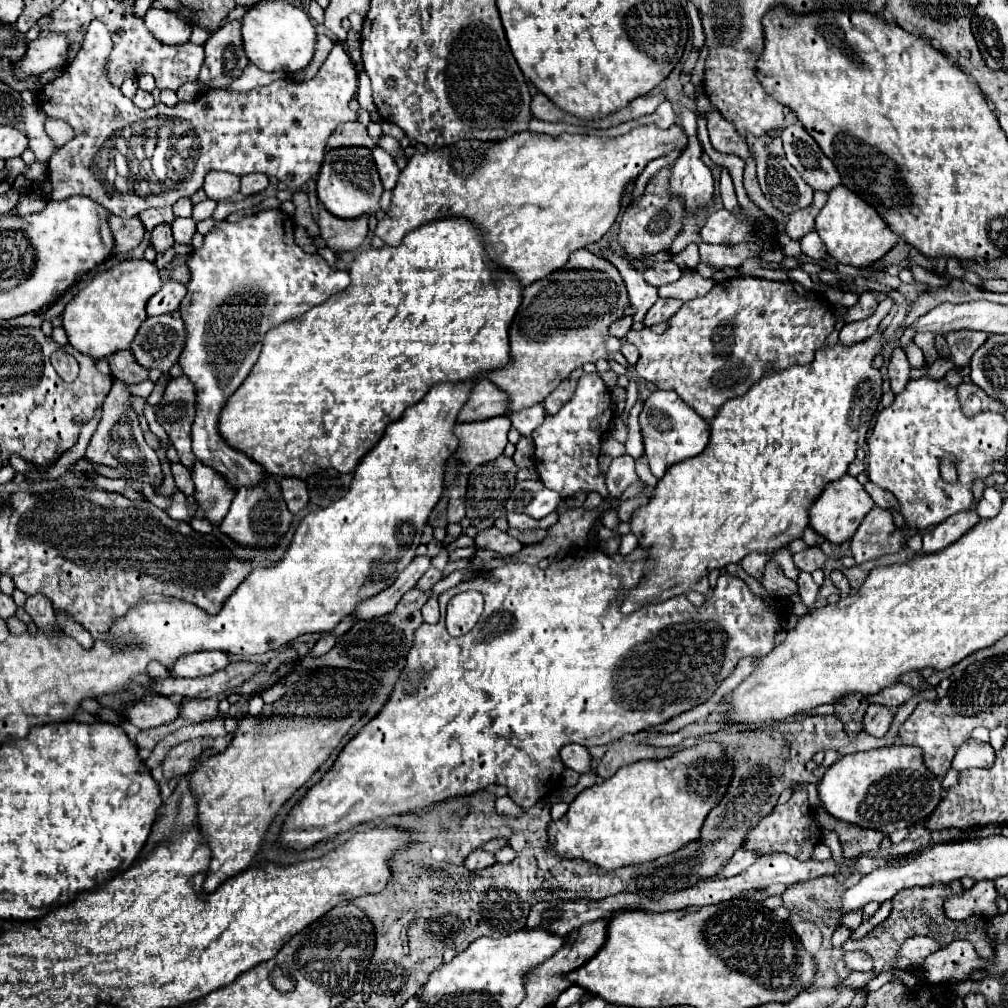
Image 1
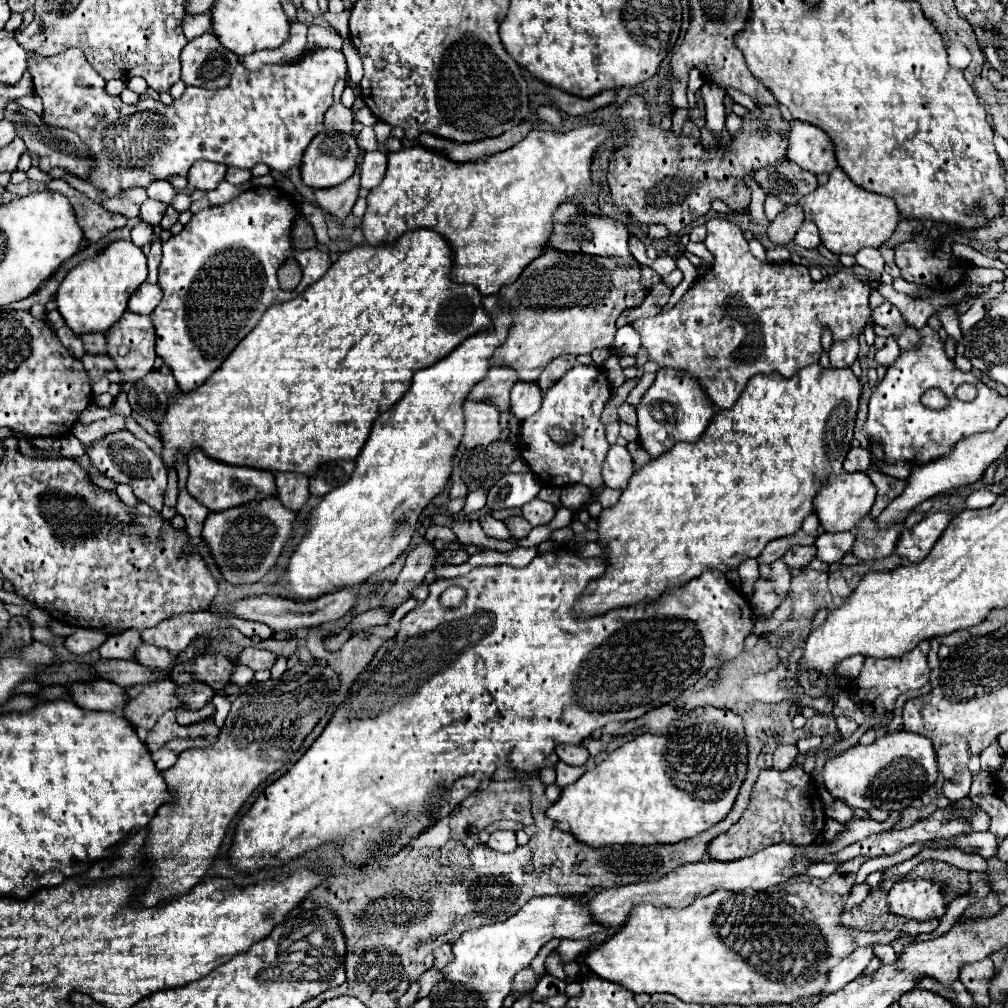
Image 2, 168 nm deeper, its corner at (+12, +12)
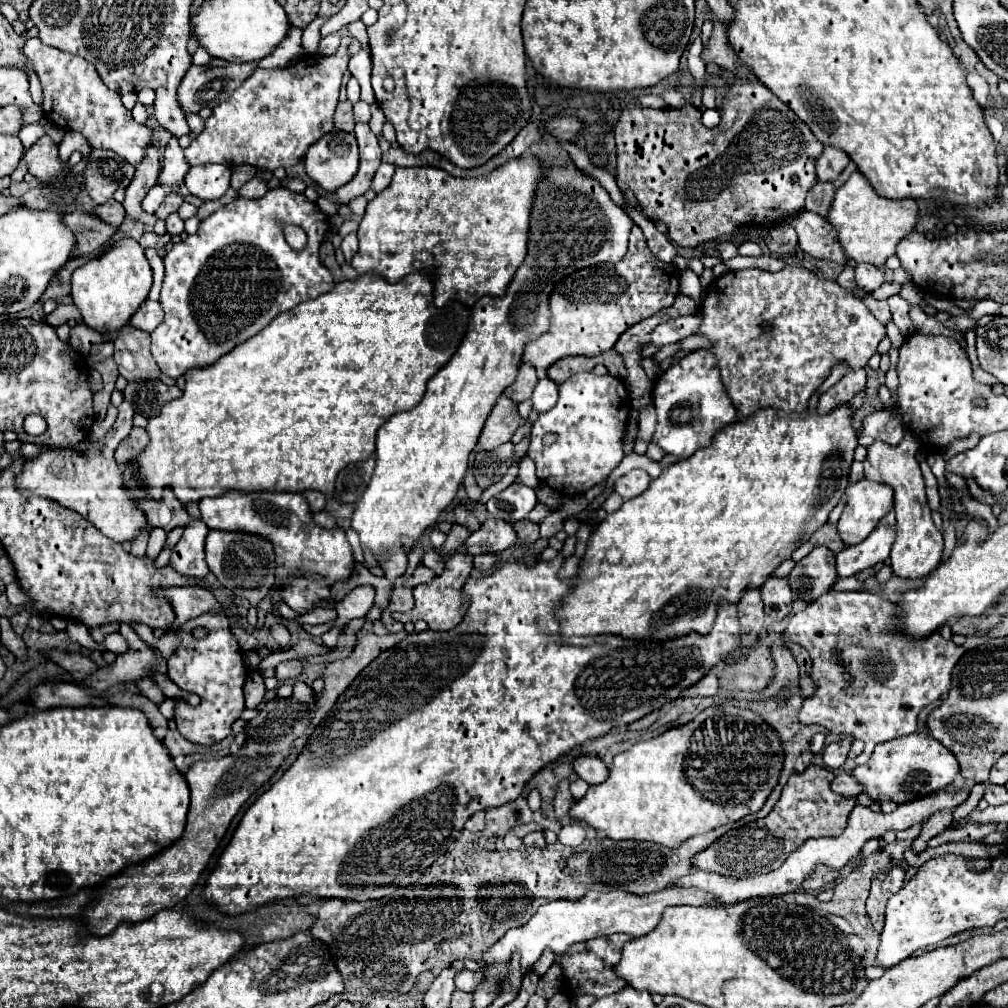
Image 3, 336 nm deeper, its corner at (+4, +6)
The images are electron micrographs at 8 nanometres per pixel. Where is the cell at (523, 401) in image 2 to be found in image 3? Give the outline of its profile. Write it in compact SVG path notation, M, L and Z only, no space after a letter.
M543 378L537 382L537 386L533 388L533 410L543 414L549 412L555 404L557 404L557 384L549 382L549 378Z

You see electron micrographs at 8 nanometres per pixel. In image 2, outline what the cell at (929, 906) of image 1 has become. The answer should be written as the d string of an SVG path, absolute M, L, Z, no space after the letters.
M883 880L877 886L873 886L869 896L861 904L857 904L855 908L847 910L841 916L843 926L857 928L857 930L873 930L873 932L889 928L889 930L904 931L912 936L933 932L938 927L937 920L923 922L903 920L903 918L897 918L889 912L887 904L885 904L885 896L893 884L895 884L893 880Z

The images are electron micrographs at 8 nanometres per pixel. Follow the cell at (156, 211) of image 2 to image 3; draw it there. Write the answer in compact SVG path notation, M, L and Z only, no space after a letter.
M169 194L167 198L165 198L165 202L157 208L157 212L155 212L155 216L159 218L159 220L167 220L167 216L169 214L173 214L173 212L177 212L177 208L181 206L181 202L183 202L183 196L179 196L179 194Z

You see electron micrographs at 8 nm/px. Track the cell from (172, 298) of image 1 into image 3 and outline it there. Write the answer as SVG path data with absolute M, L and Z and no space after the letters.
M145 300L139 310L131 316L131 326L145 330L145 332L153 332L157 328L157 324L161 324L163 320L163 308L159 302L155 300Z

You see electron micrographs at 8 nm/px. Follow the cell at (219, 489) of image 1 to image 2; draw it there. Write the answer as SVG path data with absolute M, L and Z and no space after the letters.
M181 490L177 498L177 514L185 518L185 532L189 536L189 542L185 544L185 548L189 548L189 552L195 552L201 542L201 528L209 510L197 500L193 500L193 496L187 494L187 490Z

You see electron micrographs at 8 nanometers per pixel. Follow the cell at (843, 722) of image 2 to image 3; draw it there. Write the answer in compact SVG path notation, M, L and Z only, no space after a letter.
M843 736L841 740L829 744L823 750L823 762L825 762L825 766L829 766L829 768L841 768L843 762L847 760L851 744L853 744L853 736Z

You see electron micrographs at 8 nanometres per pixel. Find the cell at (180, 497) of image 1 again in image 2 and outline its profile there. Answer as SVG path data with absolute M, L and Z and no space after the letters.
M121 430L117 434L107 434L99 442L95 442L87 450L87 456L97 466L99 472L103 472L107 478L115 480L117 484L129 484L139 502L145 502L151 508L155 508L157 512L161 512L163 494L167 488L167 468L165 468L161 456L157 456L145 442L137 440L131 432Z

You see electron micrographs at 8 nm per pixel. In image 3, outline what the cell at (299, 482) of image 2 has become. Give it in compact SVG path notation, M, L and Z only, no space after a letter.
M305 490L303 496L305 496L307 504L309 504L311 514L317 514L317 512L321 512L325 508L325 496L321 492L317 492L317 490Z

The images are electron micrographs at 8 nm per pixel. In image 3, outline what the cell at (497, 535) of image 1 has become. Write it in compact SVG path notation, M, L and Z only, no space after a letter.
M489 518L483 522L483 526L477 532L473 532L467 538L465 550L471 556L495 554L495 552L503 552L515 544L517 544L517 534L515 534L513 526L505 520Z

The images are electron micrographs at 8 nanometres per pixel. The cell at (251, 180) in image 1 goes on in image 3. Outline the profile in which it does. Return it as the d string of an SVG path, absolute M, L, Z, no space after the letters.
M237 166L237 168L233 168L233 176L231 176L231 188L235 188L235 190L239 190L247 180L251 180L251 178L255 178L255 172L257 170L253 170L251 166Z

